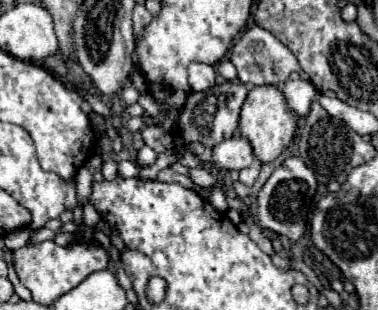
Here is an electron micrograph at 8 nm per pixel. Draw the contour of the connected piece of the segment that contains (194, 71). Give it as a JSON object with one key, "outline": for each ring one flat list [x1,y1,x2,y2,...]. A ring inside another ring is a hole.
{"outline":[[190,64,188,66,188,82,194,92,206,92,216,84,216,70,208,64]]}

